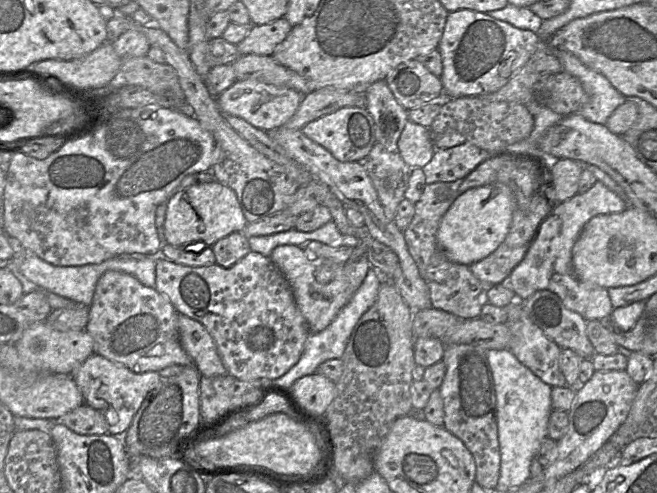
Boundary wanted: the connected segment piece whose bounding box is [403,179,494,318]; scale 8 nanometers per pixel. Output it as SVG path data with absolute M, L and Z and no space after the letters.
M463 179L453 182L435 182L426 184L420 199L414 204L414 216L410 224L403 231L403 236L408 251L414 259L419 273L428 286L431 307L444 310L462 318L478 318L482 307L488 303L487 293L494 286L493 284L478 279L469 269L469 265L451 262L443 254L437 243L437 231L443 215L447 212L454 200L460 195L458 189Z

